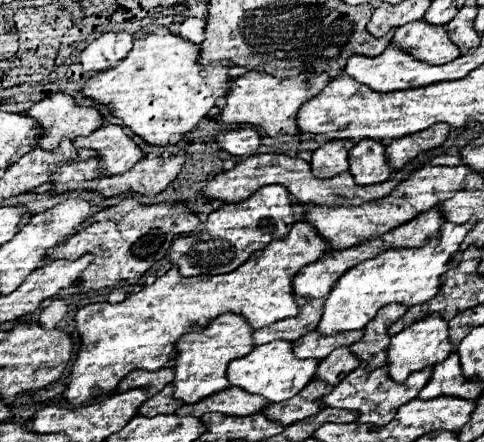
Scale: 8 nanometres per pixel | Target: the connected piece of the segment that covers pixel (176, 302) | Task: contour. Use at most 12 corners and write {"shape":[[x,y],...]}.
{"shape":[[295,222],[229,274],[83,306],[63,398],[165,368],[223,312],[299,314],[293,276],[329,244]]}

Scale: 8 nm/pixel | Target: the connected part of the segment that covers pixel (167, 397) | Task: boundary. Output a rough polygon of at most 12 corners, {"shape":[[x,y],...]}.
{"shape":[[171,384],[139,408],[141,416],[175,414],[183,406]]}

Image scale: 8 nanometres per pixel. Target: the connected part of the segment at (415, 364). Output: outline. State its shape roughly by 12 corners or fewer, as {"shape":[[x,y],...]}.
{"shape":[[441,314],[407,326],[387,348],[389,376],[435,366],[455,348]]}

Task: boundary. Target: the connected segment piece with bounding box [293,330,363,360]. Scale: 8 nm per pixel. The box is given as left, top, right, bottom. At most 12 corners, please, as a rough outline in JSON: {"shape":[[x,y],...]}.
{"shape":[[313,330],[295,342],[297,358],[327,358],[335,348],[351,346],[359,332],[323,336]]}

